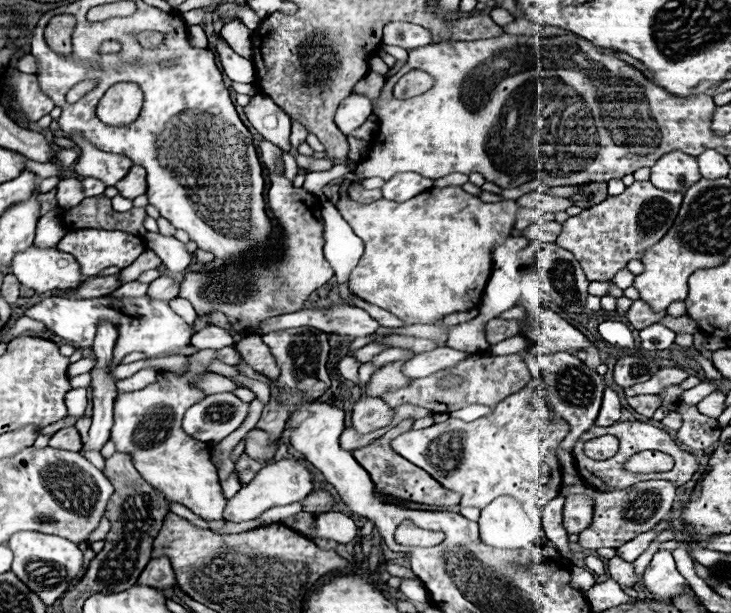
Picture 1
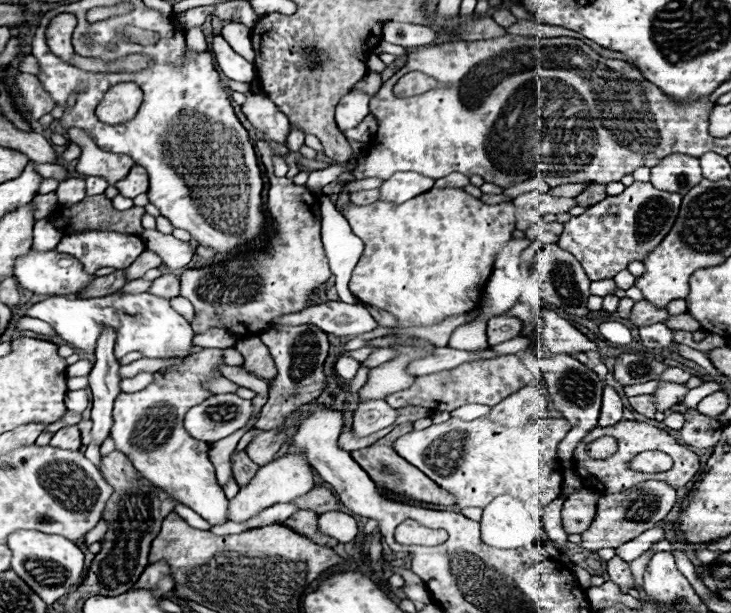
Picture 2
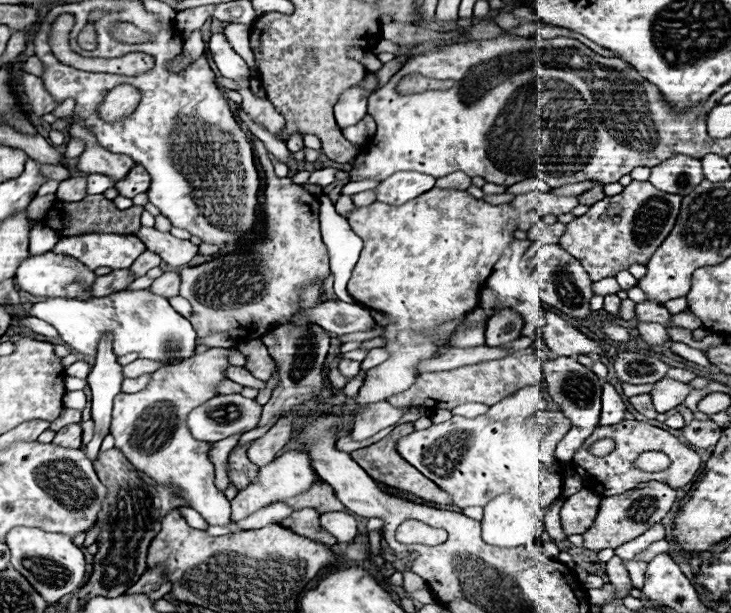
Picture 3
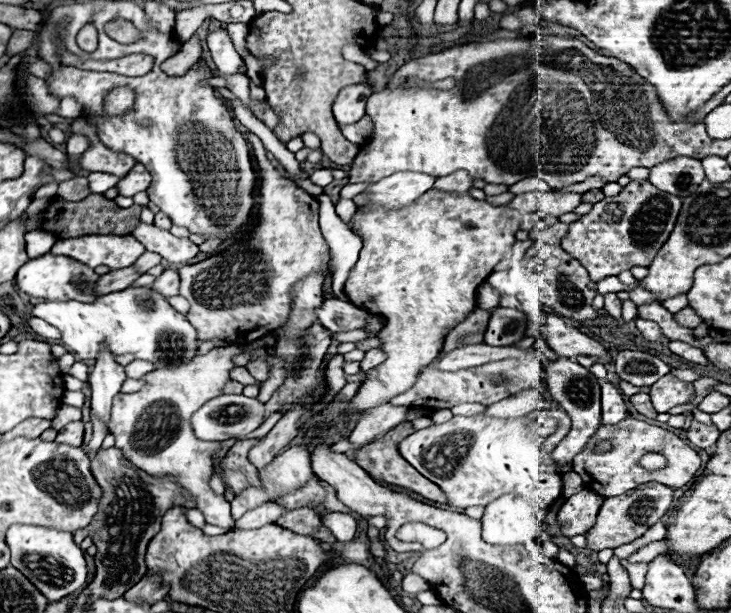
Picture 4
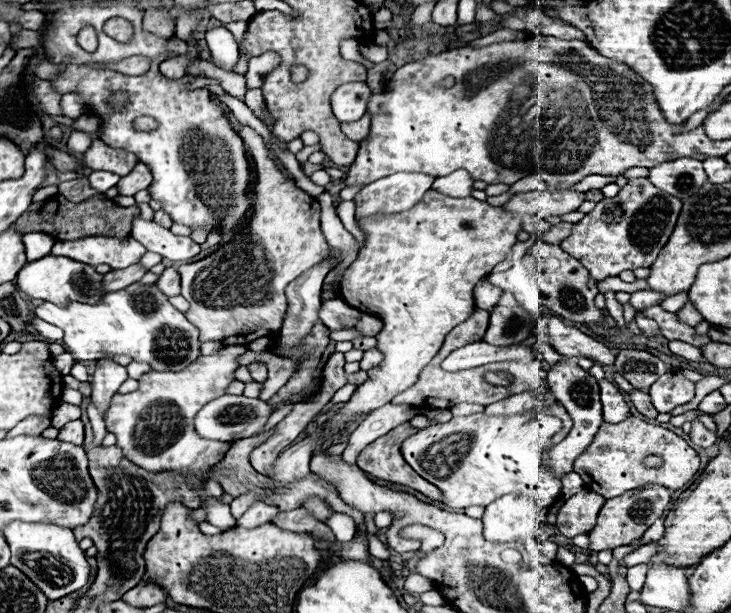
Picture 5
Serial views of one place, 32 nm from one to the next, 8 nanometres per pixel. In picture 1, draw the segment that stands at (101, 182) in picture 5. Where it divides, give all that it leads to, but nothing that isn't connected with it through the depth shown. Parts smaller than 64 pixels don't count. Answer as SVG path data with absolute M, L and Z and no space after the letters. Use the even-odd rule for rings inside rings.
M88 178L88 180L82 180L82 192L84 192L84 196L86 198L92 198L92 196L100 196L102 192L104 192L104 184L100 184L100 180L92 180L92 178Z

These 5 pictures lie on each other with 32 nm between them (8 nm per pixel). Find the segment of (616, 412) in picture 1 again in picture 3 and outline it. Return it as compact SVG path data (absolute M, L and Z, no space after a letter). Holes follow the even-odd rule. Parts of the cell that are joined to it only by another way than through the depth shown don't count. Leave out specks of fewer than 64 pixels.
M604 384L602 392L602 414L600 414L600 426L612 426L616 422L624 420L626 406L620 398L620 394L614 390L614 386Z

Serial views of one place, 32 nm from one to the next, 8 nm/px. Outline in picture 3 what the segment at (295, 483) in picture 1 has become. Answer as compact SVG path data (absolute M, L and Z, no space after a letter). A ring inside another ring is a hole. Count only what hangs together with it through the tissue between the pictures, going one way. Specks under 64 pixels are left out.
M300 450L286 452L286 454L278 456L276 460L272 460L268 466L260 468L258 478L252 484L248 484L244 490L240 490L234 500L230 500L230 518L234 522L240 522L246 516L250 516L252 512L260 510L260 508L264 508L268 504L284 502L288 498L294 498L294 496L306 492L312 486L312 482L314 482L314 470L310 466L308 454L300 452Z

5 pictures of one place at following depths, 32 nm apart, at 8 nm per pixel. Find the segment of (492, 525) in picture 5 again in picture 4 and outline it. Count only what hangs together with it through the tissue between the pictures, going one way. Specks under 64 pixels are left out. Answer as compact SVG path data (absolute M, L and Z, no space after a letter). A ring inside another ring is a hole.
M504 494L496 500L492 500L482 516L482 538L488 544L500 544L500 546L514 546L514 544L526 544L530 540L534 540L540 532L542 532L542 514L540 518L534 516L530 504L524 498L512 496L512 494Z

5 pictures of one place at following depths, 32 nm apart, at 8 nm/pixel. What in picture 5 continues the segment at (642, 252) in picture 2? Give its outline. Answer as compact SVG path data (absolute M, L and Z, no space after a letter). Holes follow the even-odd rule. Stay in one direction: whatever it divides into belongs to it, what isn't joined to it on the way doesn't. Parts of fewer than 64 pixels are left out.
M630 180L614 198L604 198L596 204L592 212L588 212L580 222L572 224L572 234L562 240L562 248L574 256L576 260L582 262L584 268L588 268L590 276L594 280L604 280L608 276L618 276L624 270L634 270L634 268L650 268L652 260L656 260L660 248L668 242L674 224L678 220L682 208L682 200L658 190L652 186L648 180Z

